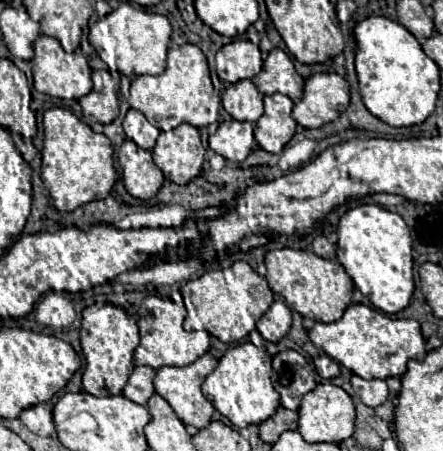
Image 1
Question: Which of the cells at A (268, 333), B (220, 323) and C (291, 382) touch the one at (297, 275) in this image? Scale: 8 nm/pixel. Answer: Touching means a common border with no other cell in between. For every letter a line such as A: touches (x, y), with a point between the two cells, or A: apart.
A: touches (286, 303)
B: touches (270, 287)
C: apart

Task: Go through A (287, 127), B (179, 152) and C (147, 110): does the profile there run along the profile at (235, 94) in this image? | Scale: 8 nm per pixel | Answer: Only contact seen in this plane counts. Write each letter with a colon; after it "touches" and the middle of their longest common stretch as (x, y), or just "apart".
A: touches (263, 110)
B: apart
C: touches (222, 102)

